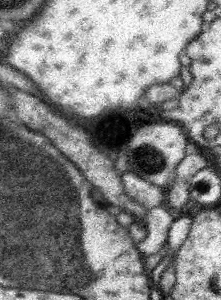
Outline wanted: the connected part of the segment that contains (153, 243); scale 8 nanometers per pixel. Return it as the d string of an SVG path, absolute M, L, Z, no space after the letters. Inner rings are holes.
M163 206L147 210L144 218L146 238L136 244L137 250L143 257L152 256L165 245L172 222L174 222L174 217Z

